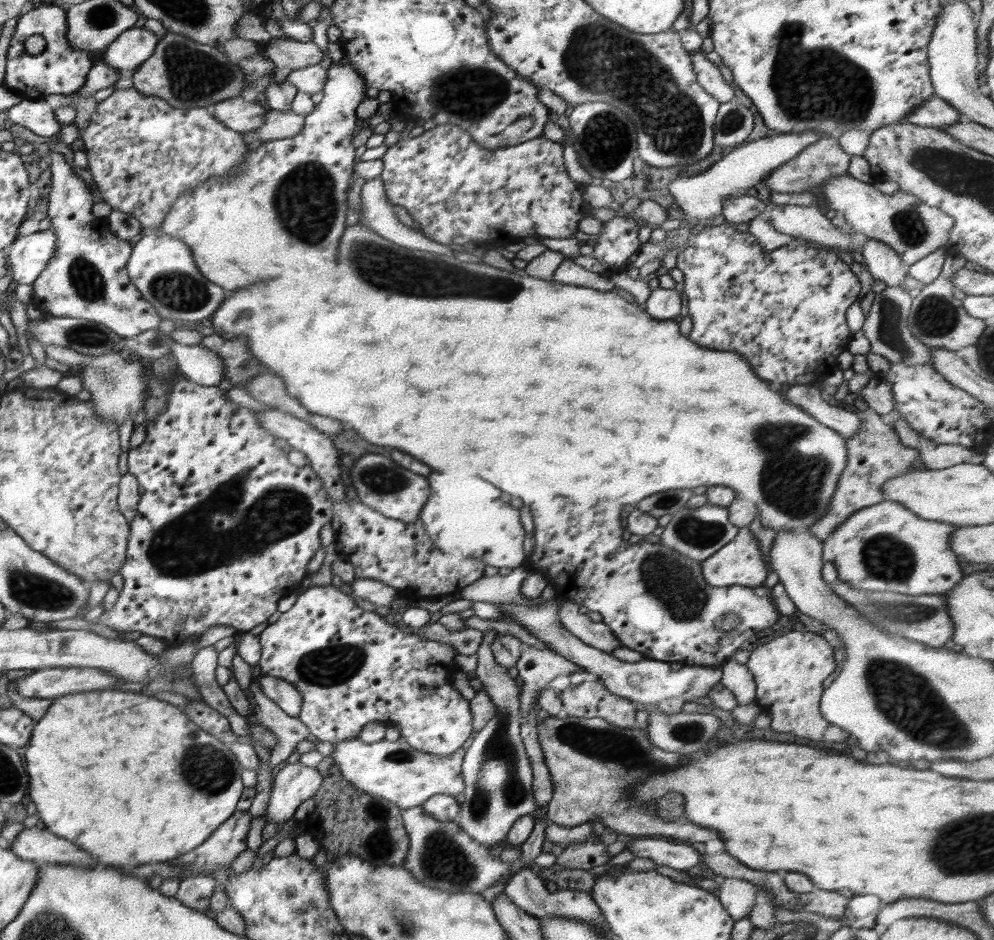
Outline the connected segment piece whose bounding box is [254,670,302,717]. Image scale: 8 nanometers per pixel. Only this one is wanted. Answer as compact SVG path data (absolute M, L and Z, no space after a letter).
M255 670L254 677L260 681L260 689L270 697L286 714L298 717L302 706L302 693L289 682L261 674Z

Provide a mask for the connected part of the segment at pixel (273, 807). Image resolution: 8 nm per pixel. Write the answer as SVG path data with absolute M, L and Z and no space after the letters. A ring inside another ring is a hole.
M300 761L284 766L274 778L272 794L266 805L267 822L282 823L292 819L298 806L312 798L321 784L322 774L316 767L306 766Z

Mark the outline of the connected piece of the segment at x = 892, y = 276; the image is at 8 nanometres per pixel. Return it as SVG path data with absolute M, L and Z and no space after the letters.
M868 238L862 244L862 252L867 270L875 280L890 286L903 286L908 276L908 266L902 264L897 252L887 244Z

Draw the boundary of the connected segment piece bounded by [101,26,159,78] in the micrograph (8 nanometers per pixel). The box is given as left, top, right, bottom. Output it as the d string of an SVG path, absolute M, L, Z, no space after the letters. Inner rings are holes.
M132 27L120 36L102 54L104 63L120 69L124 78L132 76L134 71L150 58L158 44L154 32L146 27Z

